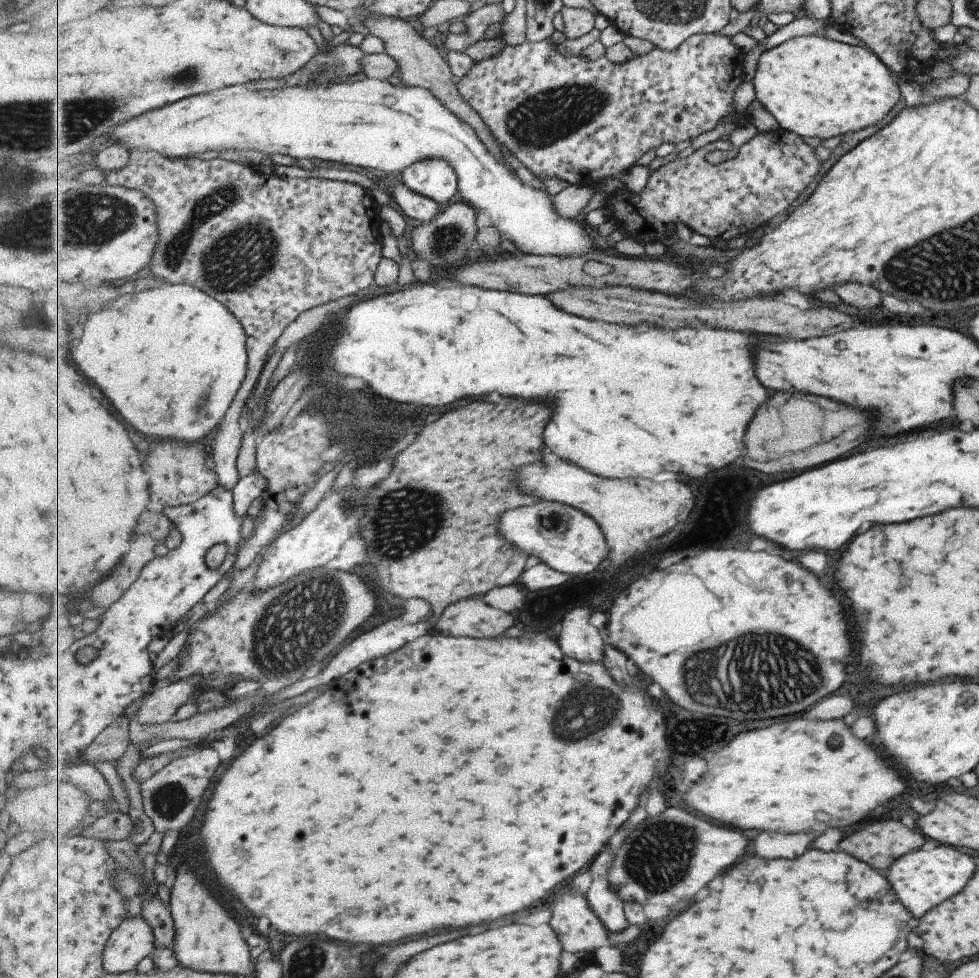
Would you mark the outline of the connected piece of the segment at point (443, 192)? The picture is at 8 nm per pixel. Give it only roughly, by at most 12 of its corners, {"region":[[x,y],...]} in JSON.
{"region":[[415,162],[402,180],[443,206],[460,192],[453,164]]}

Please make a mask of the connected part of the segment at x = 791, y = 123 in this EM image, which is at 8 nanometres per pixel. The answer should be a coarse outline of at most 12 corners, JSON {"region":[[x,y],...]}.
{"region":[[805,35],[761,54],[757,99],[822,141],[900,97],[868,48]]}

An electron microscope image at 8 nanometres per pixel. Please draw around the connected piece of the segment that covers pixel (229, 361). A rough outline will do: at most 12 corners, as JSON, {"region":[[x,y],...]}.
{"region":[[187,283],[84,318],[69,357],[139,432],[216,434],[242,320]]}

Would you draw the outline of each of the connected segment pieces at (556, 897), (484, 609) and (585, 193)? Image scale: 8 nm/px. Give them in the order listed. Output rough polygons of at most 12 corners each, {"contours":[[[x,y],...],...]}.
{"contours":[[[564,885],[547,902],[563,948],[592,960],[609,931],[586,895]],[[480,596],[448,606],[435,630],[456,637],[503,637],[514,614]],[[568,185],[553,196],[563,218],[583,224],[593,188]]]}

